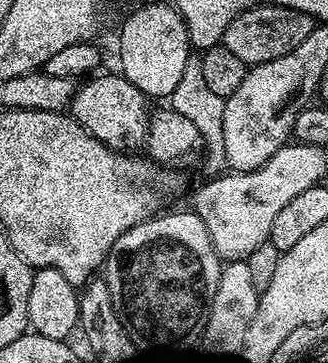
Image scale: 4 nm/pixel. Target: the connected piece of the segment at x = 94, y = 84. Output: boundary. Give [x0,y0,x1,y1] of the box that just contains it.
[70,72,151,152]

